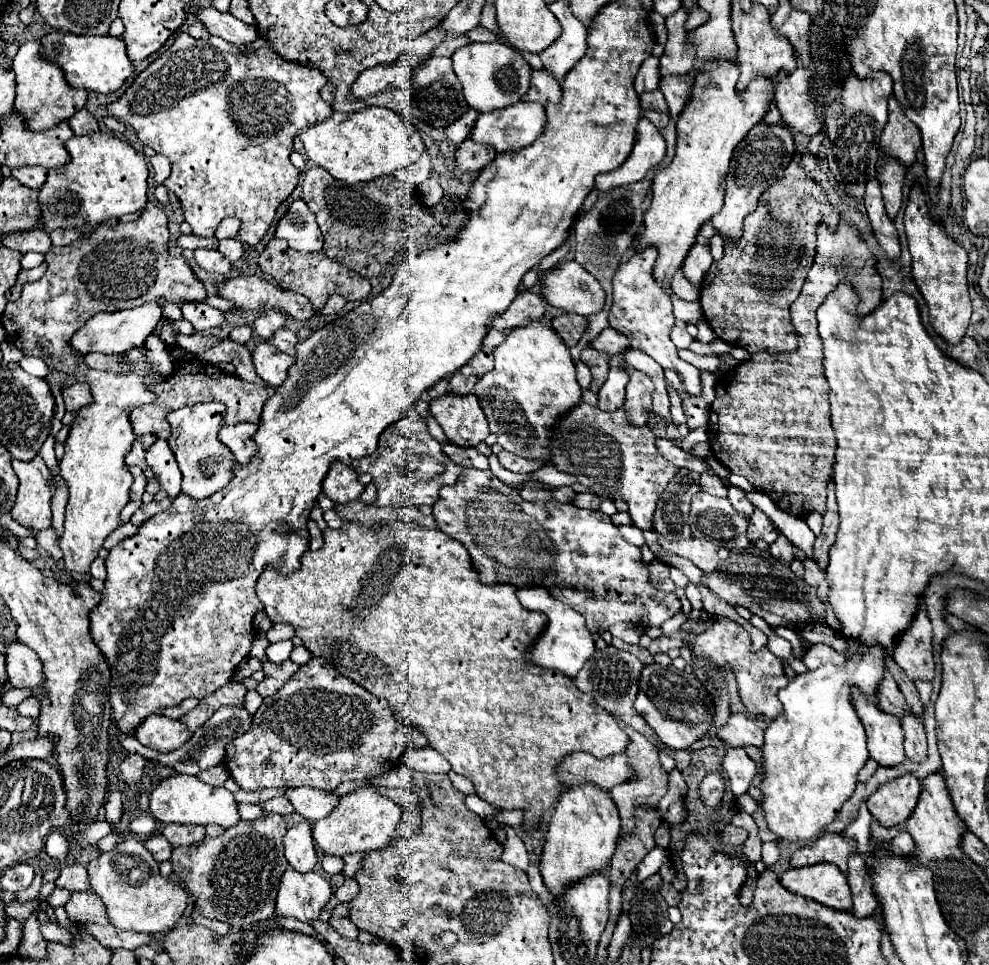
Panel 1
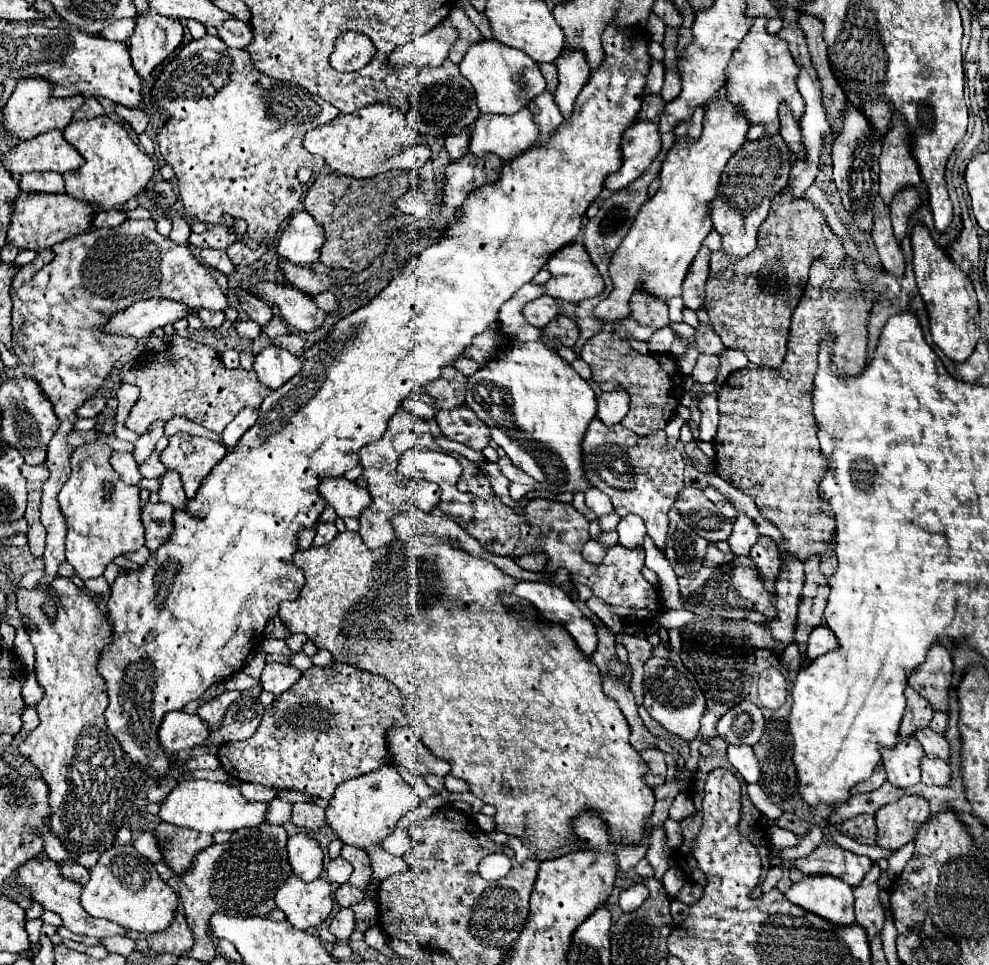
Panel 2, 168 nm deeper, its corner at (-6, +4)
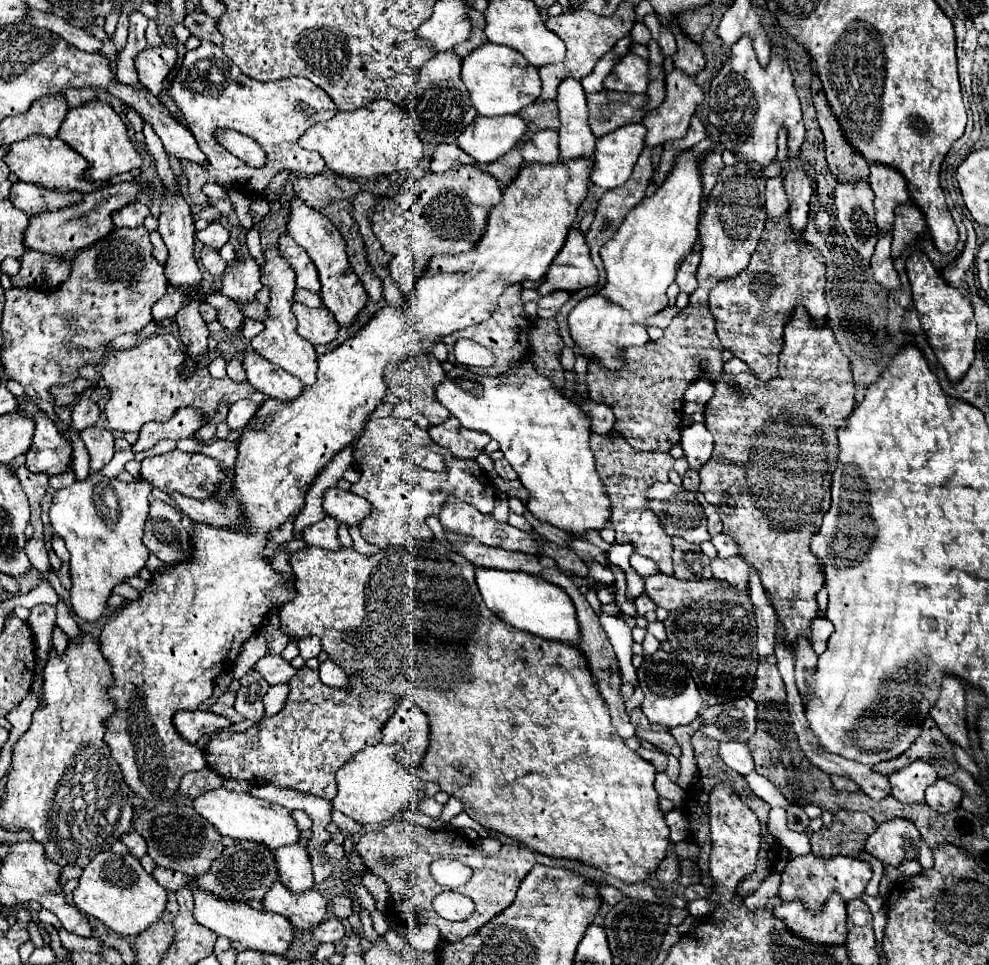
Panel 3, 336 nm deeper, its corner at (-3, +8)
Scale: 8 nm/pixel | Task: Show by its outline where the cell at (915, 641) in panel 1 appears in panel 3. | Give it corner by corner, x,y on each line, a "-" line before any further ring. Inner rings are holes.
943,676
939,698
929,714
945,736
949,736
965,750
969,750
967,724
965,724
965,692
959,678

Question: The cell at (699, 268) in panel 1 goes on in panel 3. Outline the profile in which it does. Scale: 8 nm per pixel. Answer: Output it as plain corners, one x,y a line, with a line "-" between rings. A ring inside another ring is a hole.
691,252
685,262
681,264
679,272
677,272
677,284
679,290
685,294
691,294
697,290
697,266
699,266
701,254
699,252

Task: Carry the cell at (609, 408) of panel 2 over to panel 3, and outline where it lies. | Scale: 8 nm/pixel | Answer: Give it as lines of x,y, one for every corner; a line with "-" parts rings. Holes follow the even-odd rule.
585,400
581,408
591,416
591,430
599,434
607,434
615,424
615,414
609,404
601,404
595,400

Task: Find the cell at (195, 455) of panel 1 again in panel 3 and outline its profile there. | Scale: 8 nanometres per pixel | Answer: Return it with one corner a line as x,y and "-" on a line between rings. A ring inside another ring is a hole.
173,450
173,452
167,452
167,454
157,454
157,456
151,456
151,458
143,458
141,476
145,480
149,480
151,486
161,488
163,492
177,490
183,496
191,496
191,498
199,498
199,500
211,498
215,486
219,482
227,480
219,460
215,460
211,456
205,456
201,452
181,452
181,450

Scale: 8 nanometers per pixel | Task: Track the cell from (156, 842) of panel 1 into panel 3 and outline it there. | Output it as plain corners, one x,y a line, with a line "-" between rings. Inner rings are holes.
129,832
129,834
123,834
123,844
129,848
129,852
137,858
143,858
147,854
147,842
145,838
139,834
139,832

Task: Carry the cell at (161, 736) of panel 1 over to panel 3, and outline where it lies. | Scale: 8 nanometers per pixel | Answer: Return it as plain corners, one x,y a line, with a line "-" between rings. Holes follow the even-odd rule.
179,710
173,718
173,724
183,740
189,744
195,744
203,734
211,734
219,728
229,726
231,722
223,716
217,716
213,712
201,712
201,710

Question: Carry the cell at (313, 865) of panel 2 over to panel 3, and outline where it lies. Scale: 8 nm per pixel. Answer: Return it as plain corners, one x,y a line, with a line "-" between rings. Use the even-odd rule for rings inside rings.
289,844
275,850
275,862
279,868
281,882
291,888
291,892
305,892
313,886
313,870
309,852
305,846

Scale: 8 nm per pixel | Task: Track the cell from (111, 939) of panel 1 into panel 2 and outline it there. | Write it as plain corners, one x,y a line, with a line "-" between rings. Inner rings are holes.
38,856
34,860
28,860
26,864
22,864
22,868
18,868
16,872
16,886
24,888
30,892
30,898
36,900
38,904
42,904
46,910
56,912
62,918
62,926
68,928
74,934
82,934
82,936
96,936
96,938
106,938
106,936
124,936
126,930
120,928
118,924
110,922
110,920
98,920
92,918
90,914
86,914
86,910
80,906
80,892
82,886
64,878
60,874
60,864
46,858
46,856

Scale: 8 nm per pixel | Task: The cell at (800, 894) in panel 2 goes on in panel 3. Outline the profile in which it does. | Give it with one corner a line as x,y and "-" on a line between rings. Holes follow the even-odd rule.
831,892
829,900
821,906
819,912
813,912
805,906
803,900
783,902
773,910
789,930
795,934
819,942
819,944
843,944
847,938
847,912
845,902
837,892

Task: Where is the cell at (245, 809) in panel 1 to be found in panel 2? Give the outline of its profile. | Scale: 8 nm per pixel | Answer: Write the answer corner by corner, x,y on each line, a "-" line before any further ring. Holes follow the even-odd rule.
274,798
272,802
268,802
268,820
272,824
288,824
292,822
292,804
286,802
286,800
280,800
280,798

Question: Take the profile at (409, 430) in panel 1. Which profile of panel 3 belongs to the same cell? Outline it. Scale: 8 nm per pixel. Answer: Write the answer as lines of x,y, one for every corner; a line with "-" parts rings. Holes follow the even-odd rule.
371,418
357,444
353,444
353,462
359,468
361,478
351,486
351,492
355,490
359,496
371,502
371,512
361,520
359,530
361,536
377,548
403,546
419,538
433,538
425,518
439,514
439,508
447,496
465,500
485,514
493,512
495,490
491,482
483,480
483,470
479,464
475,460
455,458
449,450
437,446
431,436
409,418
-
415,446
431,446
433,450
441,452
445,456
447,472
429,472
407,462
403,458
405,450

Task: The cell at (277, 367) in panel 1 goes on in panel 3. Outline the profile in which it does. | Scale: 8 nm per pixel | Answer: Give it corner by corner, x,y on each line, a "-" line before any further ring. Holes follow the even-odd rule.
257,352
243,358
243,368
247,372
247,382
269,398
293,400
303,392
303,382
297,376
291,376
287,370
271,364

